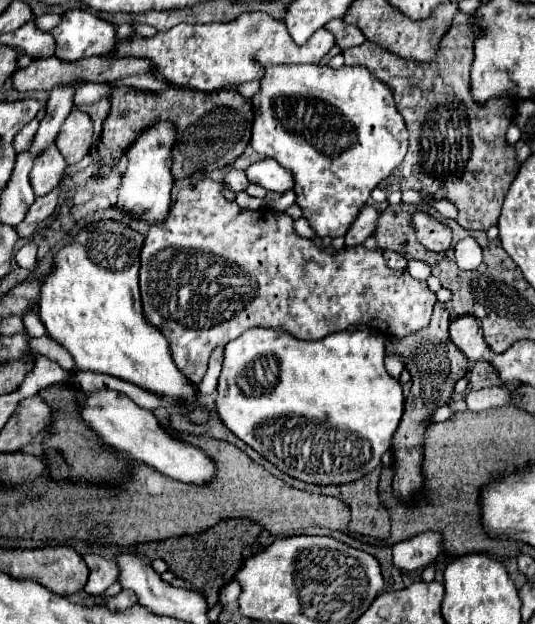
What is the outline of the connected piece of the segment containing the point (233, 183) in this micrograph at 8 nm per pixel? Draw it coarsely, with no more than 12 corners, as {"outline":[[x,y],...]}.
{"outline":[[230,169],[222,183],[232,193],[244,191],[248,179],[244,179],[244,171]]}

